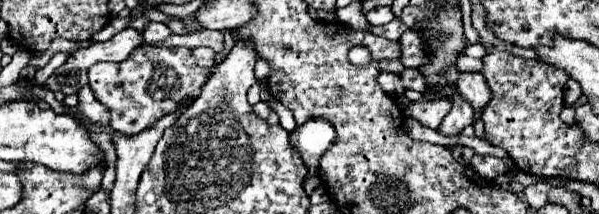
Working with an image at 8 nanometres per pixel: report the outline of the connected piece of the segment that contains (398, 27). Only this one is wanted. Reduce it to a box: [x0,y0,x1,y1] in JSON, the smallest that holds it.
[369,18,407,40]

